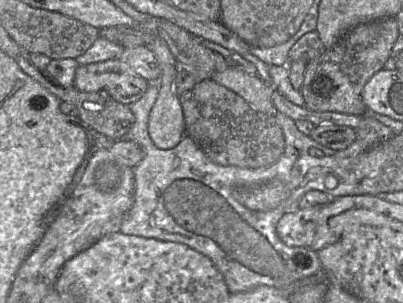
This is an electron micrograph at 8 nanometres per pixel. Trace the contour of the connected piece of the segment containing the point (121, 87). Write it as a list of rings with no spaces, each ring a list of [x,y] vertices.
[[[119,59],[79,65],[74,88],[83,92],[106,91],[115,101],[130,105],[140,99],[149,82]]]

